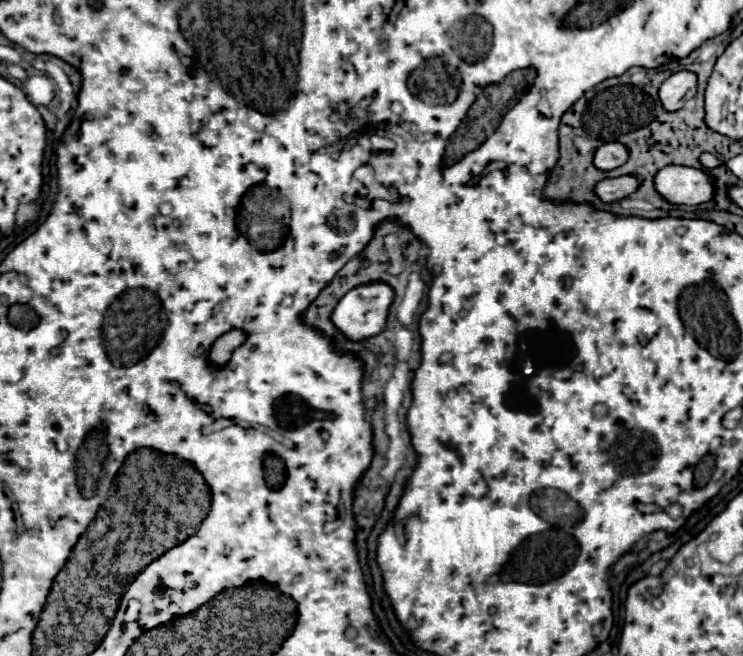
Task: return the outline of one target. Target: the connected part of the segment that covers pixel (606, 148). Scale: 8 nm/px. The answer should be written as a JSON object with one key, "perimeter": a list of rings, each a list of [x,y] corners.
{"perimeter":[[[608,142],[608,144],[604,144],[604,146],[600,146],[596,150],[596,154],[594,154],[594,166],[598,170],[608,172],[608,170],[614,170],[614,168],[622,166],[626,162],[626,158],[628,158],[628,152],[626,152],[626,148],[622,144]]]}

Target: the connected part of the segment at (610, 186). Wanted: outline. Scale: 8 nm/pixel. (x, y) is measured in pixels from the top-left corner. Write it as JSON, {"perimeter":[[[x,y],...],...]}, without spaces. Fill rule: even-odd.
{"perimeter":[[[620,176],[620,178],[608,178],[604,182],[596,184],[596,196],[604,202],[604,204],[612,204],[618,202],[626,196],[630,196],[636,188],[638,188],[638,180],[634,176]]]}

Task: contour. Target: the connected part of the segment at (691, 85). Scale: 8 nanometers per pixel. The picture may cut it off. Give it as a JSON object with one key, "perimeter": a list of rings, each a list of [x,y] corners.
{"perimeter":[[[686,70],[672,74],[660,86],[658,94],[660,94],[660,102],[662,102],[664,110],[668,110],[668,112],[680,110],[684,106],[684,102],[688,102],[696,94],[696,74],[686,72]]]}

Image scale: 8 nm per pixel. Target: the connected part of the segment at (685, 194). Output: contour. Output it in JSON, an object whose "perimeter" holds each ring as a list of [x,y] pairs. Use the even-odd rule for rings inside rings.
{"perimeter":[[[666,166],[654,178],[656,192],[670,204],[702,204],[714,194],[714,182],[704,170],[688,166]]]}

